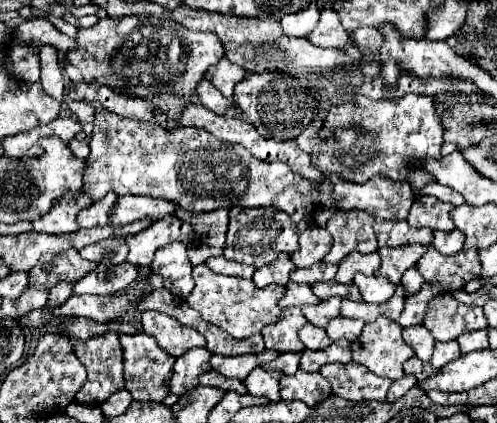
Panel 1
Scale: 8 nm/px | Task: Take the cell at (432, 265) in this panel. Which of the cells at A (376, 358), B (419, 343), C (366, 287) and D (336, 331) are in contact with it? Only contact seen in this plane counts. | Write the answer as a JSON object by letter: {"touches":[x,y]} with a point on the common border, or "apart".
{"A":"apart","B":"apart","C":"apart","D":"apart"}

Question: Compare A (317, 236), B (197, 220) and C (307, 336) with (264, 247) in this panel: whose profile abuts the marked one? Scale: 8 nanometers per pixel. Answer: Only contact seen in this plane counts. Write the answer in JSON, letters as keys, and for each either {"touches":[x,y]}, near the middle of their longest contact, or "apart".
{"A":{"touches":[298,239]},"B":{"touches":[227,228]},"C":"apart"}

